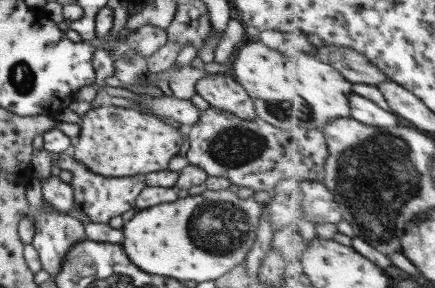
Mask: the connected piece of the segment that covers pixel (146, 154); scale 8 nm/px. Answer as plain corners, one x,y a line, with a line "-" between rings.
100,106
82,116
80,132
70,151
87,169
103,177
142,177
167,170
170,159
179,153
184,139
179,128
151,114
118,106

